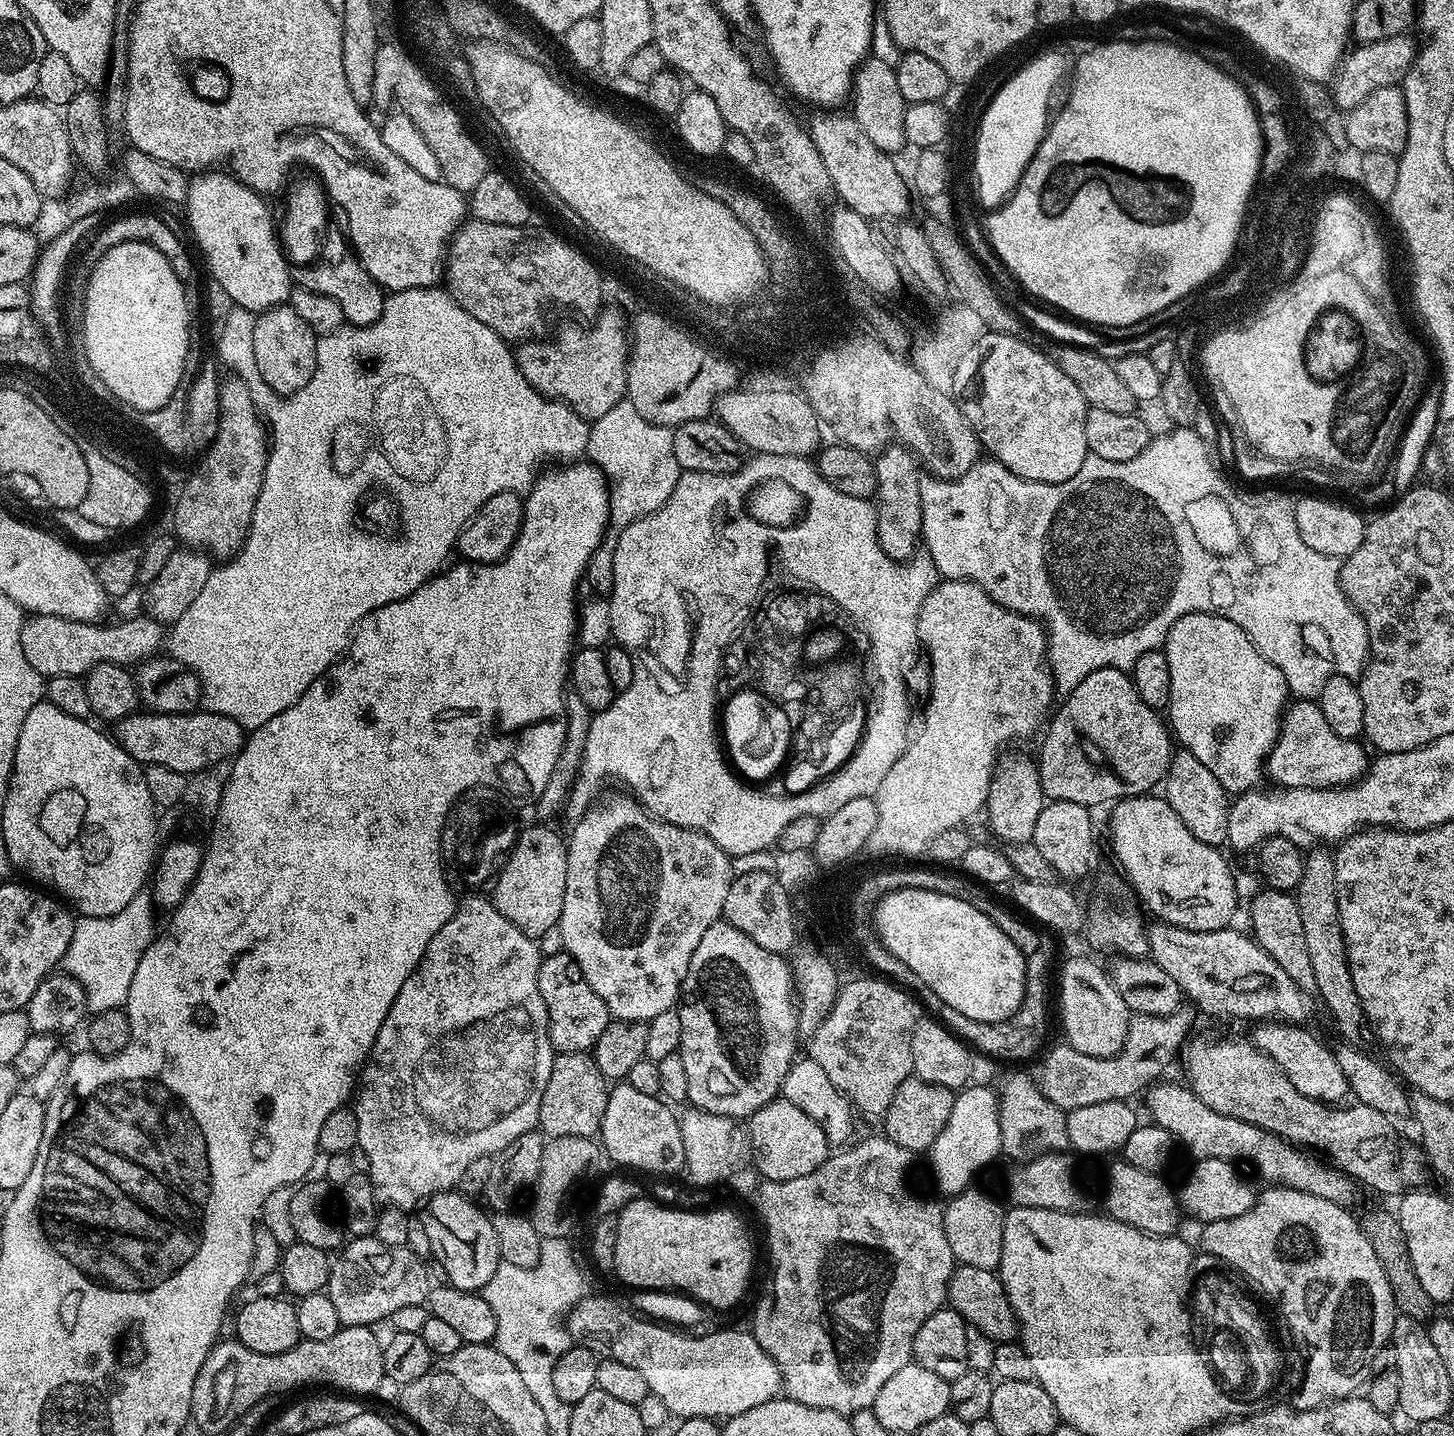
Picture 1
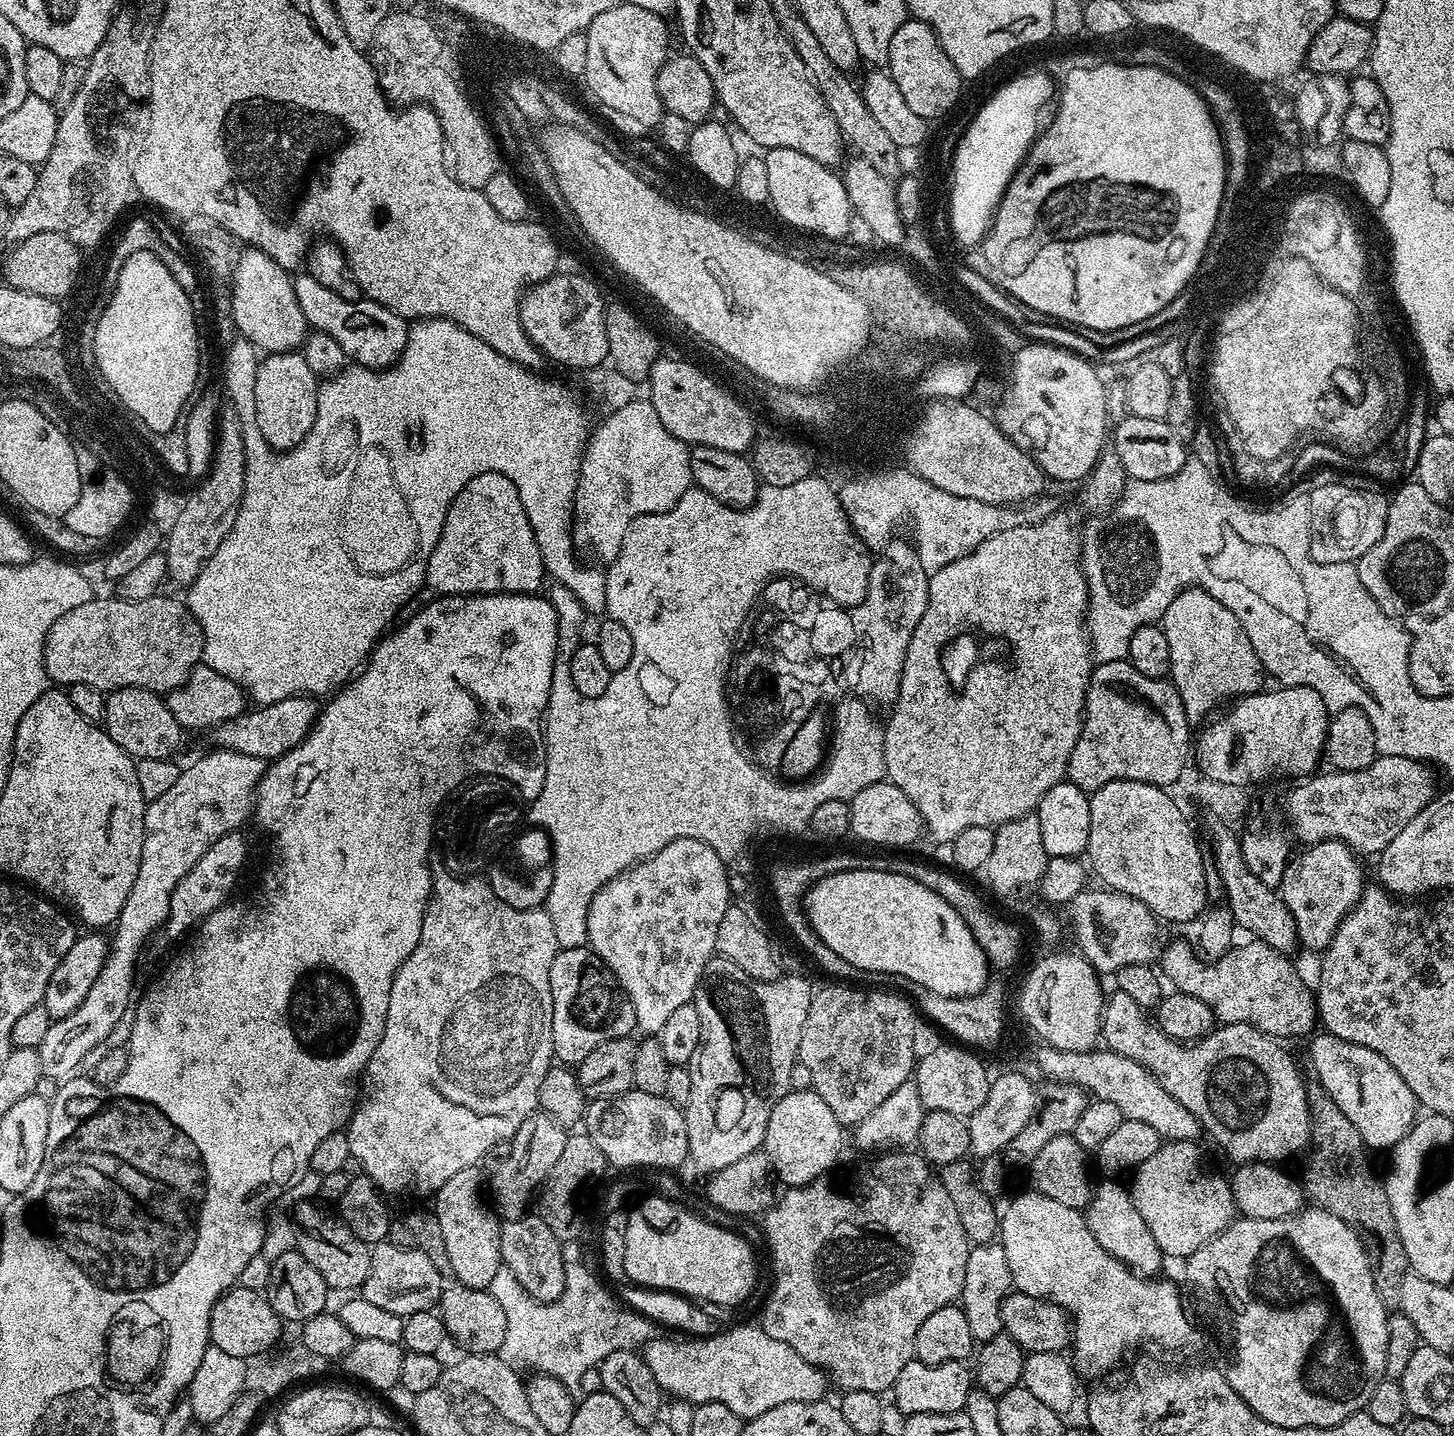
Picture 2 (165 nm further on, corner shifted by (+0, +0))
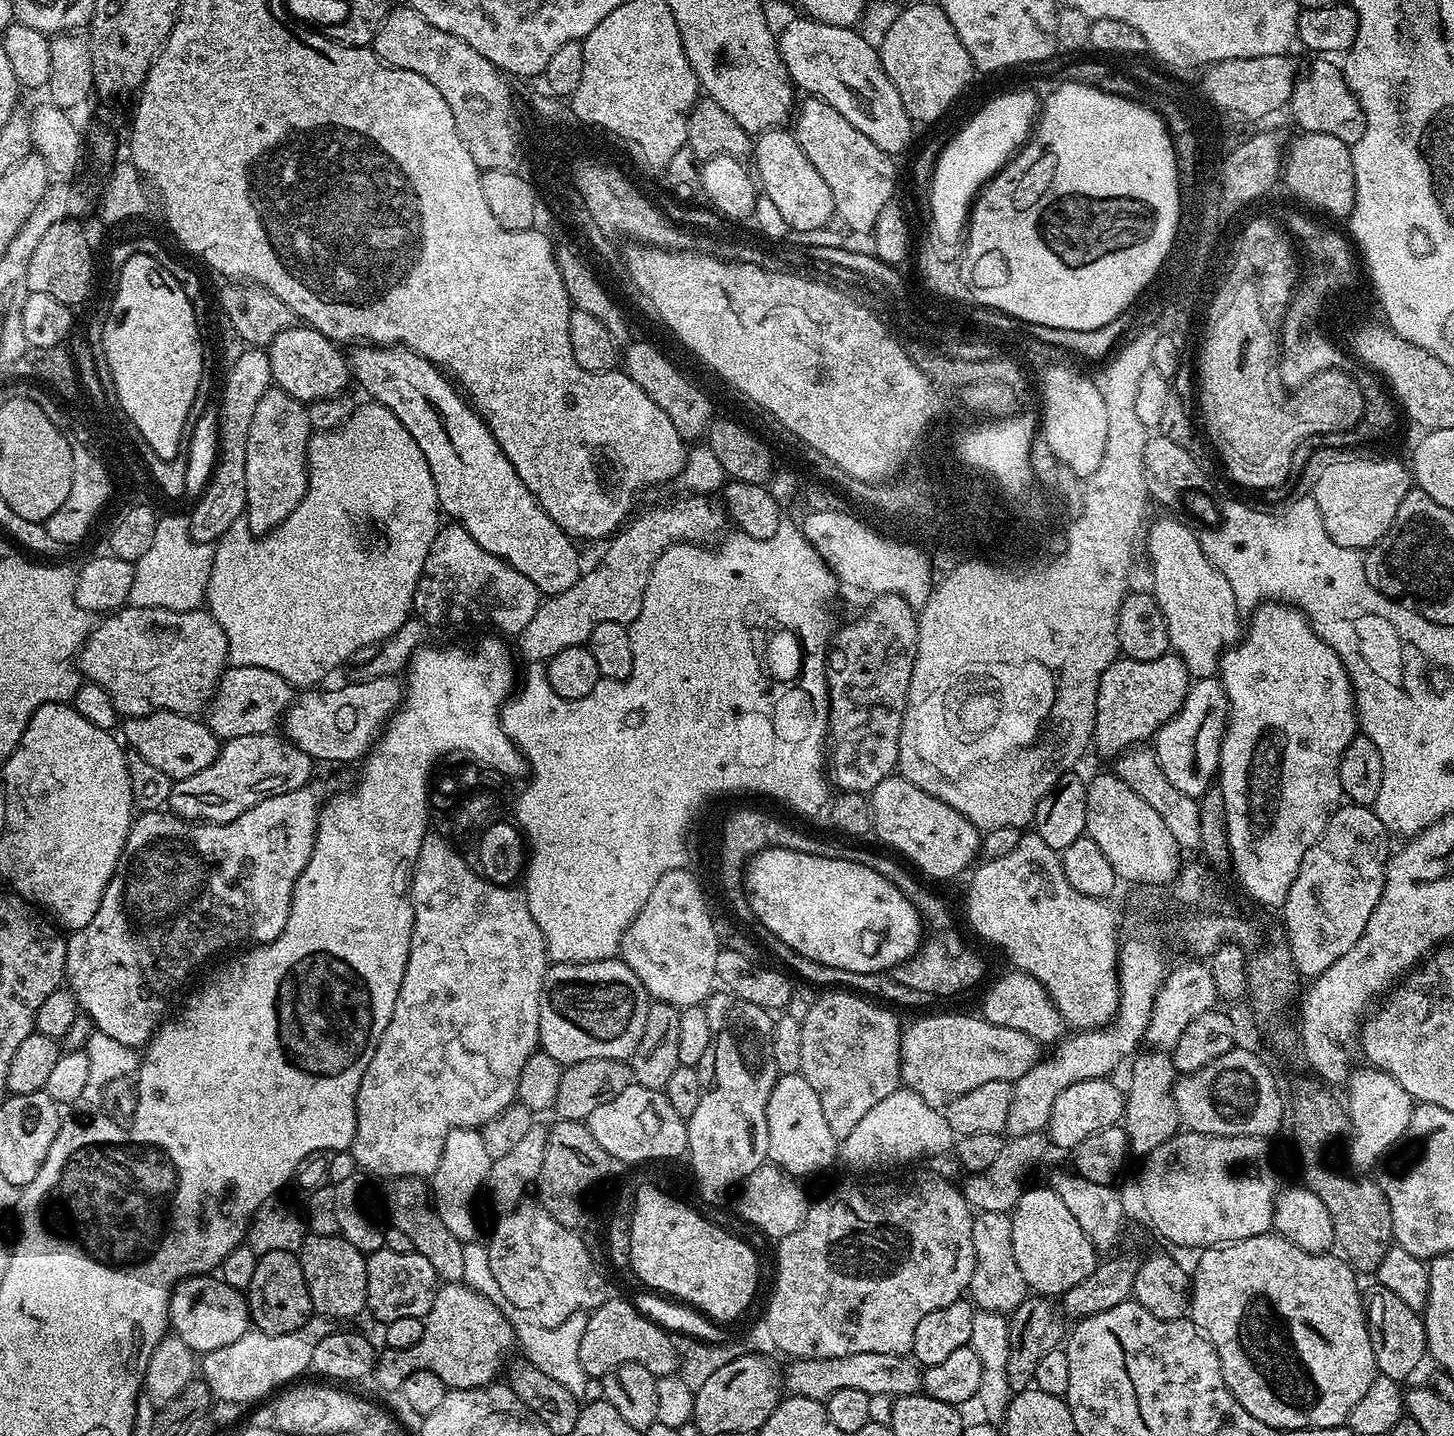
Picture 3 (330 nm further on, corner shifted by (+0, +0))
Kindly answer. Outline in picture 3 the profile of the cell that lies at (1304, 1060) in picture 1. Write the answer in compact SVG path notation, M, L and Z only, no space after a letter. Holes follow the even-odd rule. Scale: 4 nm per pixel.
M1363 1066L1351 1073L1346 1081L1348 1100L1346 1111L1351 1131L1356 1131L1356 1141L1348 1148L1348 1156L1356 1168L1372 1168L1388 1151L1399 1145L1406 1126L1410 1124L1410 1114L1414 1101L1390 1074L1371 1066Z

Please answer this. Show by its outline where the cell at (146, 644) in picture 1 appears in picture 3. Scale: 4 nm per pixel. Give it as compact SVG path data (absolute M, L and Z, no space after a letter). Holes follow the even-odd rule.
M125 606L93 627L92 632L80 645L78 671L89 684L102 686L114 701L121 717L145 716L151 712L177 712L183 716L196 716L207 709L216 683L229 663L228 643L222 626L211 612L203 607L189 612L165 608L133 608Z

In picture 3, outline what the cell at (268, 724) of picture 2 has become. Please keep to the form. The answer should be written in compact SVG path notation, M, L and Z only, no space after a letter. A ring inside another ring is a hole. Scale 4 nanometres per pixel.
M383 676L363 682L351 682L329 692L304 690L293 699L282 717L282 735L313 761L329 760L332 764L363 761L372 750L388 719L400 707L402 684L399 679Z

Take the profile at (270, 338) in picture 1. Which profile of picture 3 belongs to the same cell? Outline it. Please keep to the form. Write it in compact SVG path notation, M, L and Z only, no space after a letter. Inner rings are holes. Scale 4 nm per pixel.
M272 386L258 398L246 442L246 519L254 534L272 532L291 514L308 493L308 442L314 435L308 409L301 401Z

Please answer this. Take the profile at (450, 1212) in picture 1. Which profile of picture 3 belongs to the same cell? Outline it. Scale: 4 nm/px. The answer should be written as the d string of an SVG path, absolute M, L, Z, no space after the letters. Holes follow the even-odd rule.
M456 1128L446 1138L444 1149L442 1150L442 1158L430 1177L431 1205L436 1209L446 1229L454 1234L454 1238L463 1242L472 1242L477 1239L476 1220L472 1217L472 1199L475 1198L476 1191L479 1188L481 1191L485 1187L492 1162L493 1158L486 1152L485 1143L483 1142L481 1133L477 1129Z

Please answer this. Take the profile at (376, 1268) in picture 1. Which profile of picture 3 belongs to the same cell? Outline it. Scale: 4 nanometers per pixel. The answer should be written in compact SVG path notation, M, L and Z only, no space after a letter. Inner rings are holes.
M382 1247L367 1257L366 1282L368 1283L367 1311L373 1312L380 1322L394 1318L427 1317L438 1291L438 1279L434 1267L422 1254L410 1251L397 1254L395 1250Z

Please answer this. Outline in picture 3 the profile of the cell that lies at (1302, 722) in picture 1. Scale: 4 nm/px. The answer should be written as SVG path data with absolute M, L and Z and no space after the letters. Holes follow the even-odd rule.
M1216 676L1193 679L1182 702L1182 710L1164 723L1154 737L1158 766L1162 766L1162 774L1170 778L1175 789L1197 798L1206 794L1208 786L1217 779L1220 771L1220 747L1227 726L1228 699L1224 685Z

